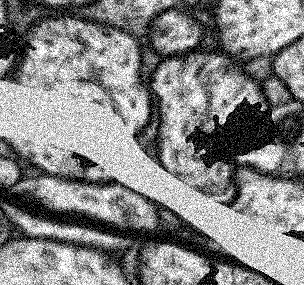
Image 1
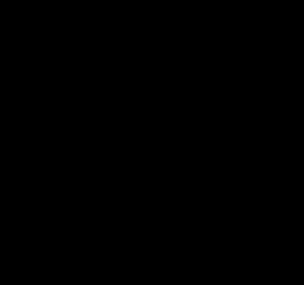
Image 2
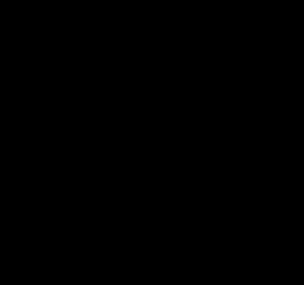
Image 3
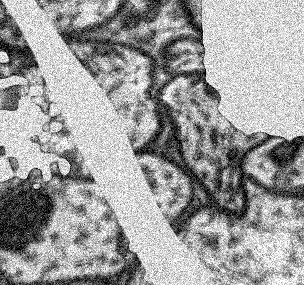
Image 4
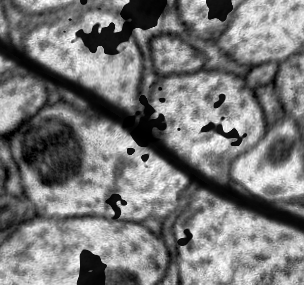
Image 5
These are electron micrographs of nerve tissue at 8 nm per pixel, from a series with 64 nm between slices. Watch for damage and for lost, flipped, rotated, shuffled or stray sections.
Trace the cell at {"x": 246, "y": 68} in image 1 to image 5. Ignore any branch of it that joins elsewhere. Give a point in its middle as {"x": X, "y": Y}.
{"x": 261, "y": 75}

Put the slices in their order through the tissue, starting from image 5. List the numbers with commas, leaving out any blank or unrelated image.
5, 4, 1

